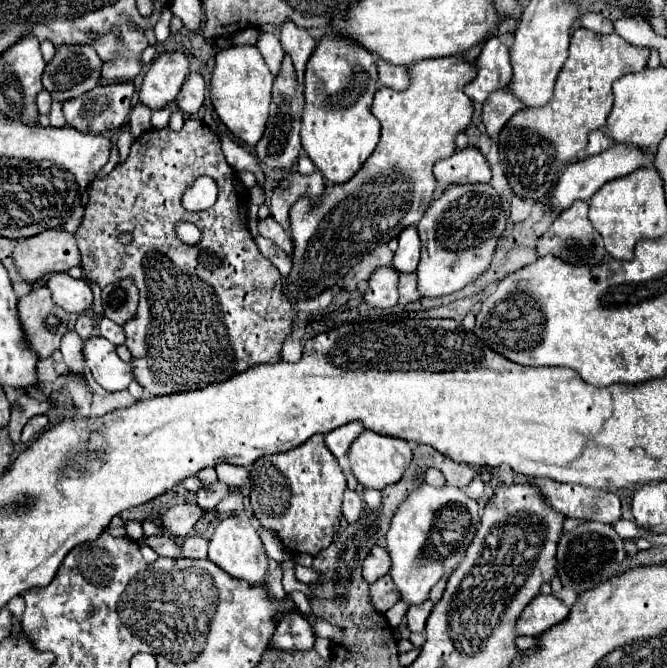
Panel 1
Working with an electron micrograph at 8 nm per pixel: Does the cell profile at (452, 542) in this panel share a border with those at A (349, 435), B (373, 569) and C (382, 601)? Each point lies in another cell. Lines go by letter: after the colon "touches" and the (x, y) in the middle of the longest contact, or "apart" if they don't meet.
A: apart
B: touches (390, 559)
C: touches (394, 585)

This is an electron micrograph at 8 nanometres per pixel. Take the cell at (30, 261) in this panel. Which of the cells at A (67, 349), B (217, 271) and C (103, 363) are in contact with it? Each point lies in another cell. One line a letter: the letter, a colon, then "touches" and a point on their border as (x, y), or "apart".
A: apart
B: touches (78, 247)
C: apart

